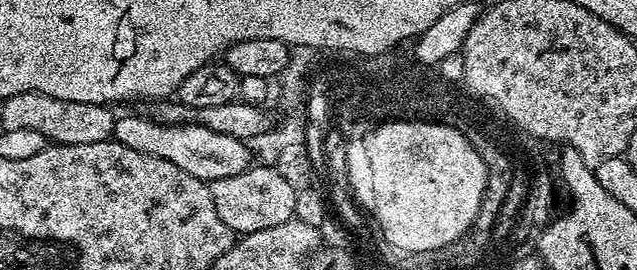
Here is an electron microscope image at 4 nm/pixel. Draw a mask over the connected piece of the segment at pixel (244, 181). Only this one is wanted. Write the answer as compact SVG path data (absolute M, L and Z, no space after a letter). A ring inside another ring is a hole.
M248 167L239 175L229 175L228 178L217 179L210 182L211 194L213 195L213 207L217 207L217 215L225 227L229 227L232 233L242 235L253 231L265 231L265 227L277 227L277 223L285 223L292 220L295 215L295 195L297 190L279 174L278 168L255 169Z

